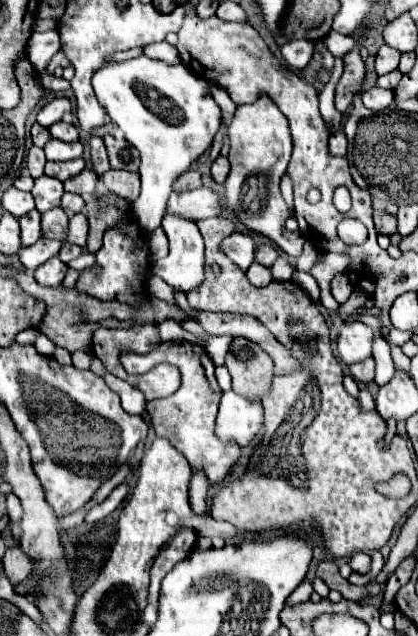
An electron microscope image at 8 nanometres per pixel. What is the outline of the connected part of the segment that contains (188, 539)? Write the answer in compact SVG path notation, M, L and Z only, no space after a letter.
M181 529L171 541L169 545L157 555L153 567L151 567L151 587L149 587L149 605L157 609L159 605L159 589L161 589L161 581L163 577L171 571L171 567L175 567L179 561L185 561L191 551L195 549L197 543L197 533L195 529Z

